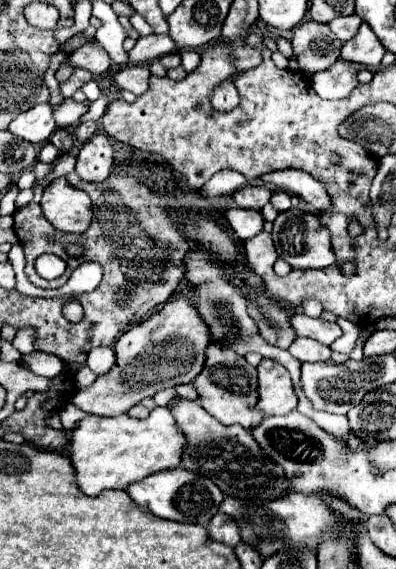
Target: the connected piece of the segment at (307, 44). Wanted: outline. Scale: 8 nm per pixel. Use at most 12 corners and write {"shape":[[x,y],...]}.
{"shape":[[304,21],[292,47],[300,69],[318,73],[338,61],[342,43],[328,25]]}

